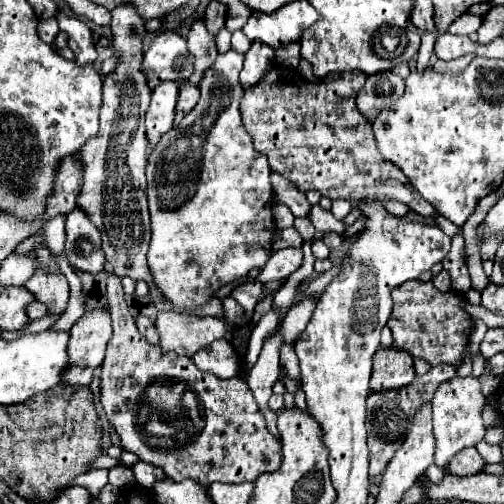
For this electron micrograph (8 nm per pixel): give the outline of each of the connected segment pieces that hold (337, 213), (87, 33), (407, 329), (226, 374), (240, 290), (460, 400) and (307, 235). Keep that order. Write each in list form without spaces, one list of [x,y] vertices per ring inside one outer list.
[[[335,200],[332,202],[330,211],[337,220],[342,221],[352,209],[352,203],[348,200]]]
[[[63,12],[57,14],[57,22],[59,22],[59,28],[69,34],[69,48],[75,52],[75,62],[79,66],[91,66],[97,60],[91,28],[83,20],[69,18]]]
[[[411,280],[393,292],[393,312],[387,322],[393,332],[393,346],[409,352],[413,358],[423,358],[431,366],[441,362],[459,366],[467,350],[469,332],[473,326],[471,316],[461,308],[461,296],[455,292],[439,292],[433,282]]]
[[[225,338],[213,342],[205,350],[199,350],[193,356],[193,362],[201,370],[211,370],[219,378],[233,378],[239,374],[239,356]]]
[[[245,282],[241,286],[237,286],[231,296],[247,310],[247,314],[253,316],[253,308],[261,296],[261,290],[263,290],[263,284],[261,282]]]
[[[455,376],[453,380],[441,384],[433,398],[433,432],[437,440],[437,454],[435,464],[445,468],[449,460],[457,454],[457,450],[463,450],[467,446],[475,446],[483,434],[483,408],[485,408],[485,396],[481,392],[481,384],[475,376]]]
[[[295,218],[295,228],[297,228],[297,232],[303,236],[305,242],[311,242],[311,240],[313,240],[315,228],[313,228],[313,224],[309,222],[309,218]]]

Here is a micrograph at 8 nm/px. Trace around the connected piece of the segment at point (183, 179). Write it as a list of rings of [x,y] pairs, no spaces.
[[[229,50],[227,54],[217,56],[217,62],[205,72],[199,84],[199,104],[161,138],[161,142],[151,152],[145,170],[153,232],[147,262],[155,276],[155,284],[179,314],[195,312],[205,302],[209,302],[221,286],[245,278],[249,270],[257,266],[265,266],[265,262],[273,254],[271,240],[277,228],[271,212],[271,168],[267,164],[267,158],[253,150],[251,136],[241,124],[241,68],[243,54]]]

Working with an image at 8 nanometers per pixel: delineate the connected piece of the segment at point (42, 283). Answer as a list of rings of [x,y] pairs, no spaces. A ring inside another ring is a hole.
[[[39,246],[35,248],[35,252],[37,252],[37,262],[41,268],[25,282],[25,288],[35,296],[37,302],[47,306],[49,314],[61,316],[69,300],[67,278],[59,272],[59,266],[51,250]]]

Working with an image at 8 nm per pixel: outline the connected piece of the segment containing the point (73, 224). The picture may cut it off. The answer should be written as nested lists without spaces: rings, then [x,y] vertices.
[[[75,208],[67,216],[65,230],[67,230],[65,256],[69,264],[81,272],[99,274],[105,264],[105,254],[101,250],[101,232],[79,208]]]

